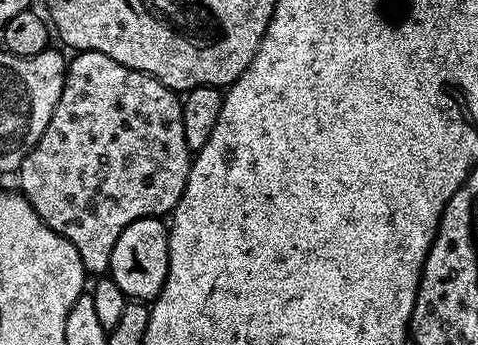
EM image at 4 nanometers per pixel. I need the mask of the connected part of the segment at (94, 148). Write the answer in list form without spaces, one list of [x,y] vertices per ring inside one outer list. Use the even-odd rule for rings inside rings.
[[[79,51],[72,57],[74,59],[68,60],[65,69],[63,93],[55,105],[55,113],[51,113],[51,121],[47,121],[47,129],[43,129],[43,137],[39,137],[37,144],[29,150],[27,157],[21,162],[19,168],[21,187],[19,186],[19,191],[52,231],[59,233],[67,241],[71,241],[71,245],[75,245],[86,272],[90,276],[101,277],[108,272],[111,253],[115,249],[115,241],[119,241],[119,233],[123,233],[123,229],[127,229],[127,225],[140,219],[168,216],[176,207],[179,197],[187,185],[191,152],[187,145],[187,137],[183,137],[183,113],[181,112],[181,99],[178,92],[163,86],[155,77],[119,65],[119,61],[115,61],[103,53]]]

